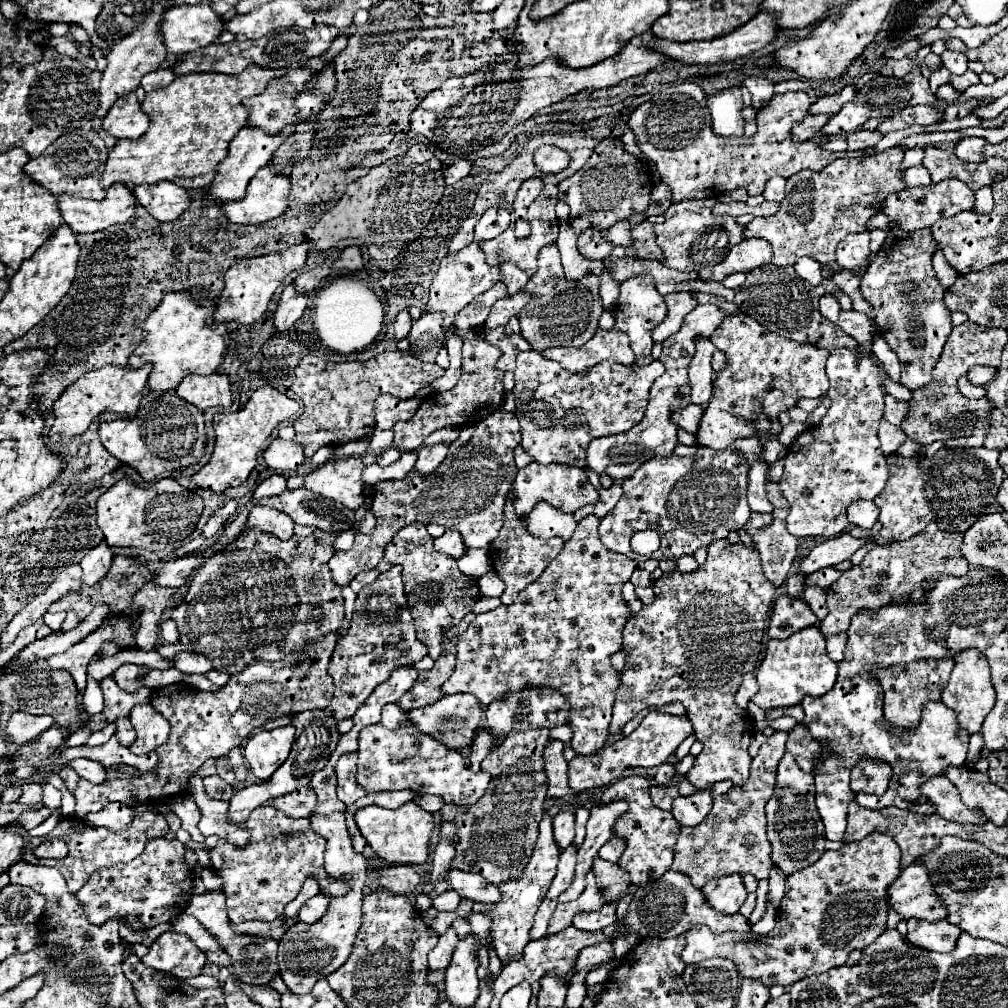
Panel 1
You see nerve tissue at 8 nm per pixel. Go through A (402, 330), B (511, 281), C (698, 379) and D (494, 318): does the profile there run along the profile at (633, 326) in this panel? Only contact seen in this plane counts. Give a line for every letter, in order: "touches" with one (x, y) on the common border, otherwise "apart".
A: apart
B: apart
C: apart
D: apart

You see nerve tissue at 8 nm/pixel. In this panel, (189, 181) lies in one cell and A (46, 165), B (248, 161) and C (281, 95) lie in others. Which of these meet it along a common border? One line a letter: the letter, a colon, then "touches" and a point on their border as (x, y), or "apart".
A: touches (102, 171)
B: touches (226, 155)
C: touches (257, 95)

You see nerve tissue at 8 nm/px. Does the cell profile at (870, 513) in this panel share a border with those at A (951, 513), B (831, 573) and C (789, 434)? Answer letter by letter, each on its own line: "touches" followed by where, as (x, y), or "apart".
A: touches (878, 509)
B: apart
C: apart

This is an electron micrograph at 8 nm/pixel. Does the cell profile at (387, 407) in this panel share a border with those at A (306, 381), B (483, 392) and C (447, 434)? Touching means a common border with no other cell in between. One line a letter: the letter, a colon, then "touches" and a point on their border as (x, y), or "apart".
A: touches (388, 393)
B: touches (408, 419)
C: apart

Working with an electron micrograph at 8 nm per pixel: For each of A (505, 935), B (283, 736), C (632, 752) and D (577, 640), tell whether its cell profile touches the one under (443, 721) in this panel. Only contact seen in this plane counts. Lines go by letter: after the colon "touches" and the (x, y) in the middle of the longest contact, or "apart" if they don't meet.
A: apart
B: apart
C: apart
D: touches (468, 693)

